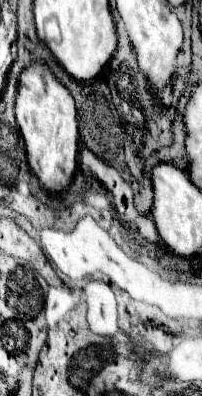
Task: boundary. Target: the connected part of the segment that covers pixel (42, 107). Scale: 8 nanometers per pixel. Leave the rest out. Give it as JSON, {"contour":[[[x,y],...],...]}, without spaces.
{"contour":[[[36,60],[22,70],[16,96],[16,122],[26,142],[28,164],[42,186],[50,192],[66,190],[74,176],[80,140],[76,118],[76,104],[70,90],[62,86],[62,82],[44,62]]]}

